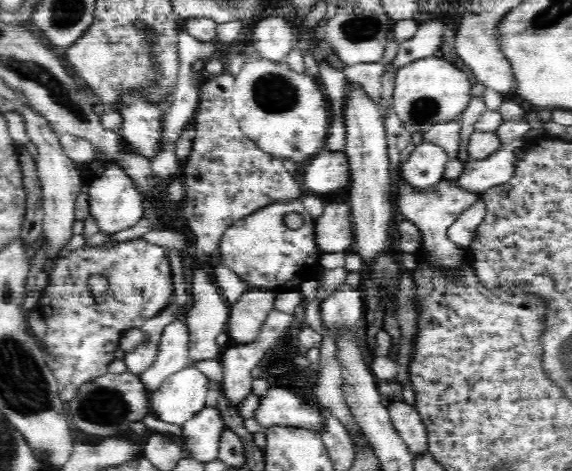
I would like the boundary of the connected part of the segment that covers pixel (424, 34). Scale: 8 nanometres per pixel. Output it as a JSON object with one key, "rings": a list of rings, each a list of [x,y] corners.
{"rings":[[[440,20],[420,24],[414,38],[399,43],[399,51],[392,61],[393,66],[402,67],[414,60],[432,56],[438,52],[442,40],[443,26]]]}

